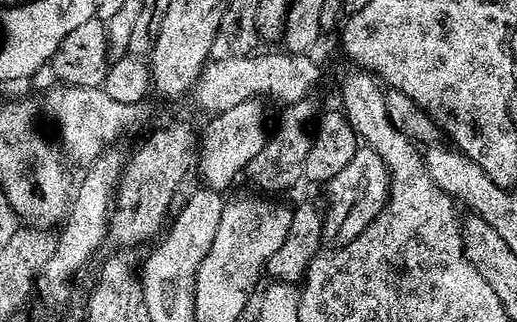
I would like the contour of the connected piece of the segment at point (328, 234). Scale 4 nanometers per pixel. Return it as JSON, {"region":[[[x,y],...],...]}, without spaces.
{"region":[[[362,146],[342,165],[340,174],[328,181],[329,188],[322,218],[322,239],[329,243],[331,240],[331,245],[341,246],[356,239],[378,217],[390,195],[390,174],[380,154],[369,146]]]}

